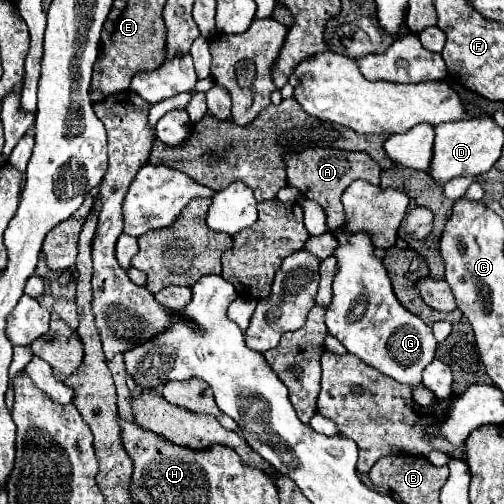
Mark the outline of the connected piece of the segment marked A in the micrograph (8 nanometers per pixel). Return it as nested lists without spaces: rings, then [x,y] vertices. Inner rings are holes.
[[[309,147],[299,153],[283,155],[283,161],[285,161],[289,185],[297,187],[307,199],[321,205],[321,209],[327,215],[329,229],[339,229],[343,225],[345,215],[343,215],[343,205],[339,201],[341,193],[355,179],[363,179],[363,181],[379,185],[379,177],[381,177],[381,167],[367,153],[351,153],[351,151],[339,151],[329,147]]]

